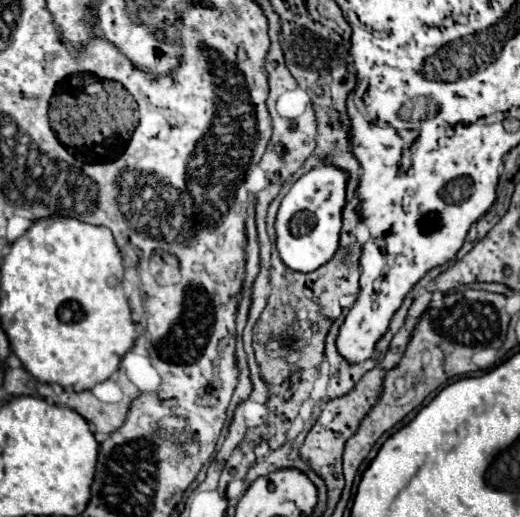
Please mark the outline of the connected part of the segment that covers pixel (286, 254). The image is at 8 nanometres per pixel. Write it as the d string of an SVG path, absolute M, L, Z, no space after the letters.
M318 165L302 175L284 197L276 217L276 233L280 259L290 269L302 273L316 271L334 257L340 243L348 179L350 173L346 169L340 169L336 165Z

